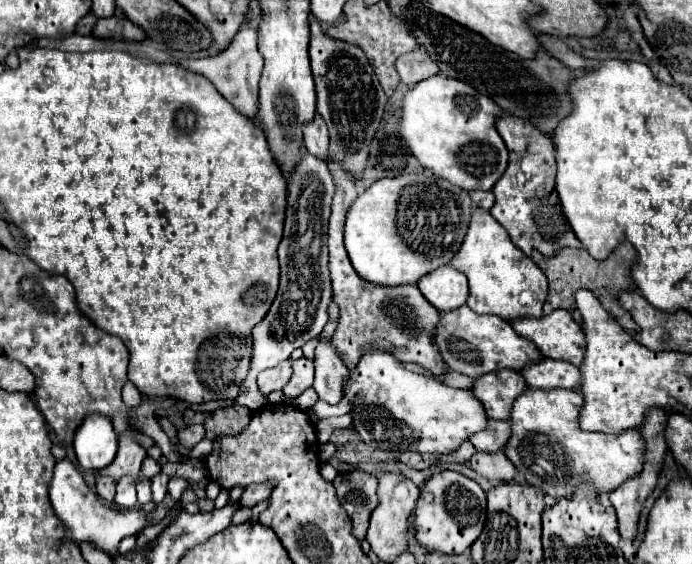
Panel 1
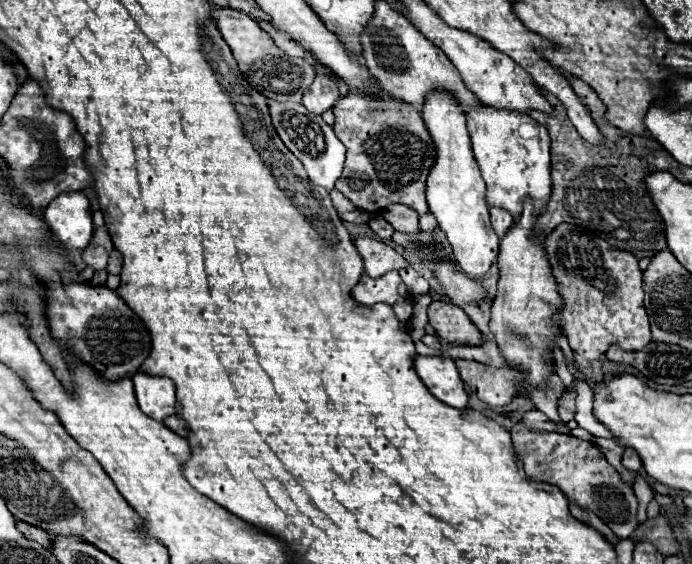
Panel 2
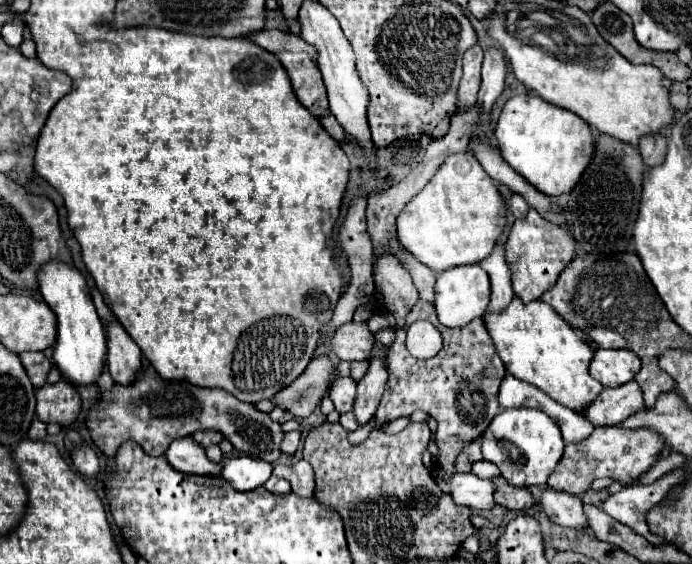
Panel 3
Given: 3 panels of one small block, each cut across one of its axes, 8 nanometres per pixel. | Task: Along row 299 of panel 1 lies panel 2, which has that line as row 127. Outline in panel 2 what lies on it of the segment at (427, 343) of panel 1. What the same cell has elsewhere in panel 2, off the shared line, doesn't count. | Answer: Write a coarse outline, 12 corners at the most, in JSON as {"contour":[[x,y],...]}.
{"contour":[[348,92],[336,182],[356,208],[420,216],[432,138],[402,100]]}

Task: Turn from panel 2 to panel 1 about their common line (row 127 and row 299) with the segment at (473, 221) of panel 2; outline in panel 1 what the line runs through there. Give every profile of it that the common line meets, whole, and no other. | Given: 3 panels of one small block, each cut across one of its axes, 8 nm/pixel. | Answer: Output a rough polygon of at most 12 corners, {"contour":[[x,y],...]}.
{"contour":[[450,264],[418,282],[440,312],[466,304],[468,280]]}

